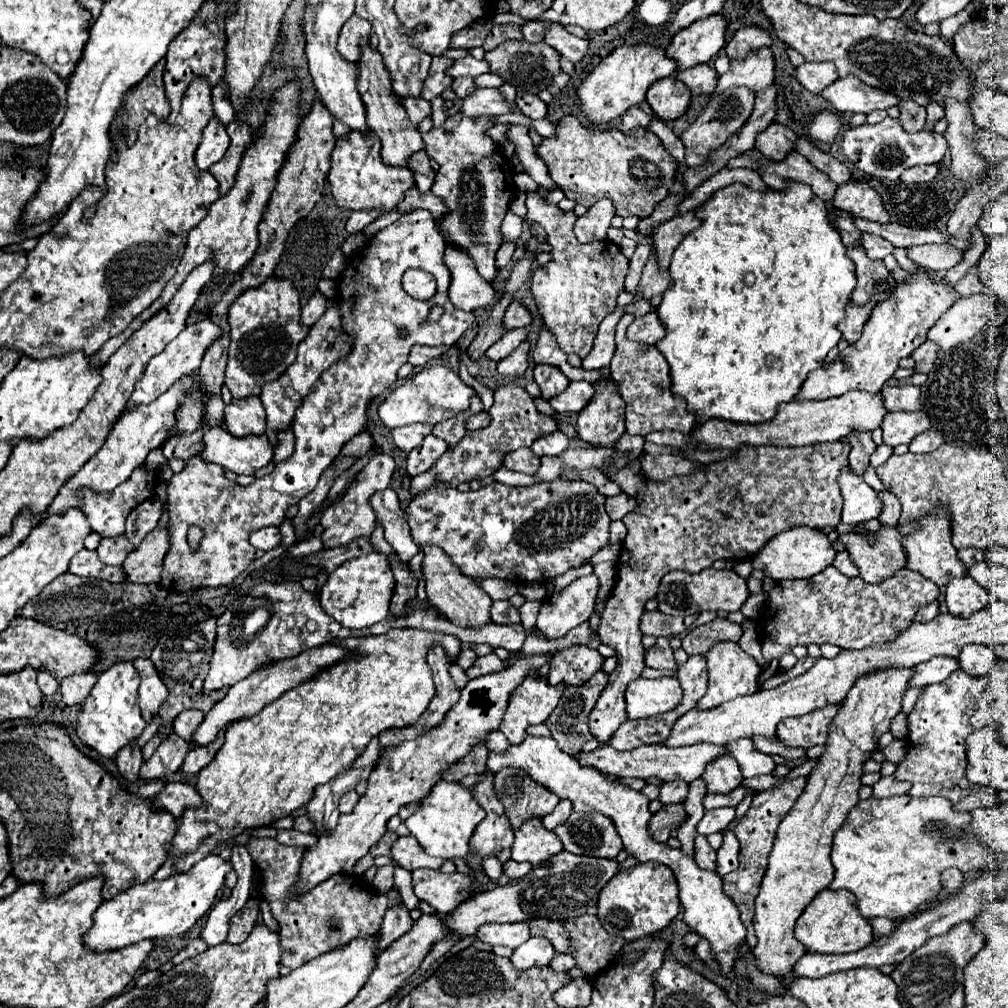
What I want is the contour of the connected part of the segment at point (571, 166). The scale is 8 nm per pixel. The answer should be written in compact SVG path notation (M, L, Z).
M574 115L562 117L554 127L556 133L542 139L538 155L546 161L552 179L564 189L568 199L592 207L598 199L610 197L616 215L636 215L642 219L648 217L662 199L666 199L676 173L676 161L648 129L636 127L630 133L620 129L598 129L596 133L592 127L584 127Z

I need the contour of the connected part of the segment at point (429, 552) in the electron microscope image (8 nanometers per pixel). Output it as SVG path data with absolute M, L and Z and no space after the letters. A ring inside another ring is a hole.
M426 545L424 547L424 563L422 563L422 571L426 577L426 593L432 601L432 605L436 605L436 609L440 613L444 613L456 627L472 627L472 629L480 629L484 625L490 625L490 605L492 599L488 593L484 593L470 577L462 575L460 569L456 565L450 563L450 557L434 545Z

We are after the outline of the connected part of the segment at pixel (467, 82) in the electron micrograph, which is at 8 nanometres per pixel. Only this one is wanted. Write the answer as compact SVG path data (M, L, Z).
M460 77L460 79L454 79L454 83L452 83L452 89L454 89L454 93L456 95L462 95L462 97L466 97L472 89L476 89L474 87L474 83L472 83L474 79L472 77Z

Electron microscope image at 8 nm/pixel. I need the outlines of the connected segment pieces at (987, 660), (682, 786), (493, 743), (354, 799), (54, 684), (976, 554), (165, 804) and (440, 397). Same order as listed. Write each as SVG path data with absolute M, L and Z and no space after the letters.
M966 645L958 657L960 667L972 675L984 675L994 665L996 657L986 645Z
M676 779L676 781L670 781L670 783L664 783L660 787L660 801L664 805L670 805L670 803L682 803L688 795L688 783Z
M492 733L492 737L488 737L488 749L490 751L504 751L508 747L508 739L502 733Z
M352 789L352 791L348 791L348 793L344 793L344 797L340 799L340 805L338 805L338 811L342 813L342 815L346 815L346 813L352 813L352 809L356 807L356 803L358 803L358 793Z
M40 671L40 673L38 673L38 685L40 685L40 689L42 689L42 693L44 693L46 697L54 695L56 689L58 689L58 681L56 681L48 671Z
M960 549L958 555L960 555L960 561L964 563L966 569L968 569L972 563L978 563L978 561L984 559L984 551L976 551L976 549Z
M166 783L164 791L154 795L154 801L158 809L168 809L176 819L180 819L188 807L200 807L204 803L196 787L190 783Z
M430 365L406 379L400 387L396 387L378 407L380 421L394 429L410 423L430 423L436 425L440 421L446 421L454 417L456 413L464 411L470 407L470 397L474 389L468 387L452 369L444 365Z

